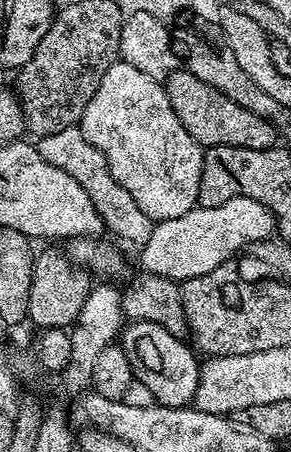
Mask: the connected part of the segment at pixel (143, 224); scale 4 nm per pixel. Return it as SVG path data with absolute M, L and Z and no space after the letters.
M79 126L58 130L58 134L39 137L38 147L42 158L46 158L50 166L58 166L58 170L66 170L66 174L70 174L70 178L74 178L74 182L78 182L78 186L82 186L86 194L90 194L90 202L94 202L94 210L98 210L109 233L112 231L118 239L125 240L128 244L144 245L150 238L154 221L146 214L142 214L138 202L130 198L127 190L122 190L122 186L118 186L114 174L110 174L110 166L106 166L106 158L102 150L86 142Z

